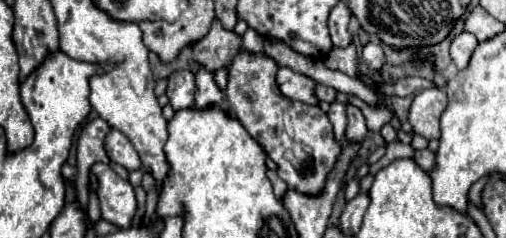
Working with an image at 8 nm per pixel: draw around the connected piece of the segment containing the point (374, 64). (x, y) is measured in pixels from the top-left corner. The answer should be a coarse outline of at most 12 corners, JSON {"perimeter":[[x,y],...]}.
{"perimeter":[[379,43],[363,47],[363,61],[369,69],[383,67],[383,51]]}

